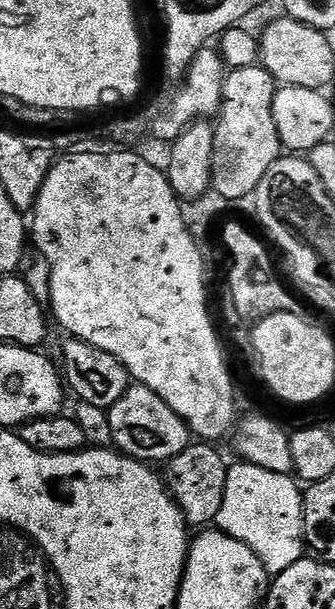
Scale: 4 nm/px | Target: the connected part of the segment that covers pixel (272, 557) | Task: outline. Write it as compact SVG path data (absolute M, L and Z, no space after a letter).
M243 460L233 461L228 467L226 476L226 493L222 496L222 508L214 523L215 529L221 530L226 536L234 536L234 540L242 540L258 560L275 576L286 572L290 564L305 557L306 543L304 540L304 496L295 477L278 472L270 472L266 468L258 468Z

